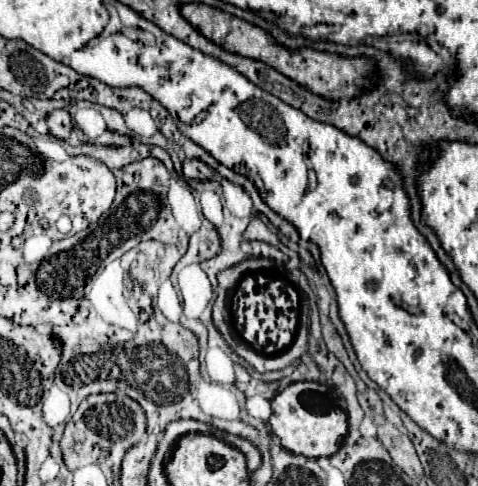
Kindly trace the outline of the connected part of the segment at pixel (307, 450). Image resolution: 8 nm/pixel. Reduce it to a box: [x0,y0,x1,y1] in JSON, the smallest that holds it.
[269,382,347,458]

